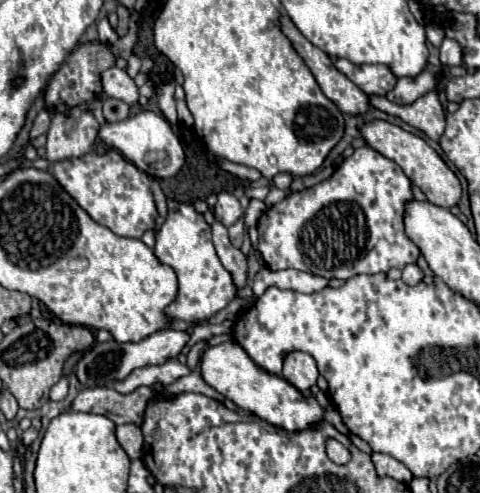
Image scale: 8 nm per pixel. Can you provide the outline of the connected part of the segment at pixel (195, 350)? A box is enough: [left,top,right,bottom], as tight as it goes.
[186,342,208,370]

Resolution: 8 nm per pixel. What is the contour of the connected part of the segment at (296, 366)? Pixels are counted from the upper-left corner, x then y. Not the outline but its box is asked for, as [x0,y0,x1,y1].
[282,352,318,388]

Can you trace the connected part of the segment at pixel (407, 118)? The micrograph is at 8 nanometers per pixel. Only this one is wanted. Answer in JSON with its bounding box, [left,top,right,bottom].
[370,88,446,140]

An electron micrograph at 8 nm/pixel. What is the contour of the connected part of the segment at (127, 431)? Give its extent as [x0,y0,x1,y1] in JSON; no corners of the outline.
[116,424,144,460]

